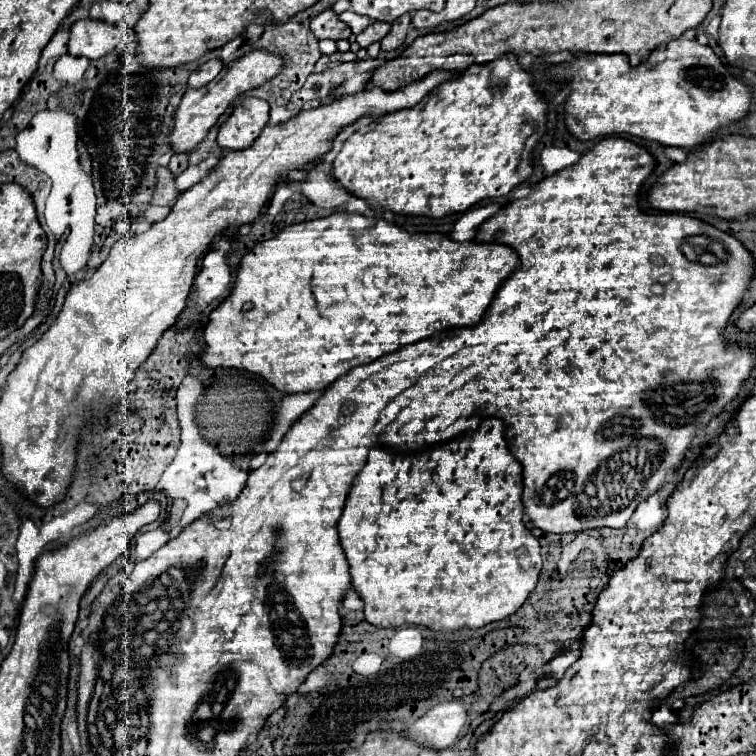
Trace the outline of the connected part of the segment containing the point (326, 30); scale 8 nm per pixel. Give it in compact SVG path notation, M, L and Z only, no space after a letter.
M324 10L310 22L310 30L314 32L316 38L330 38L330 40L342 40L352 34L350 26L338 18L334 10Z

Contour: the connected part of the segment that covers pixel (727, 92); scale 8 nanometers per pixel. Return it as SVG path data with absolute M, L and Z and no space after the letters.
M678 38L670 42L670 46L662 46L662 50L654 50L654 54L636 68L630 66L626 54L596 54L592 60L576 58L570 64L556 66L550 70L550 78L552 76L570 80L572 84L572 92L566 100L566 124L578 140L632 134L644 140L656 140L664 146L692 150L706 144L716 130L746 118L752 106L752 88L732 76L710 46L686 38Z

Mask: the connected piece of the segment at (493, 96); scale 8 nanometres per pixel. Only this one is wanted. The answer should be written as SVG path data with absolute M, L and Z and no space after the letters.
M506 54L506 56L502 56L502 58L494 60L494 62L488 62L488 64L474 64L474 66L470 66L468 70L458 74L458 78L442 82L438 88L434 88L430 94L426 94L422 98L422 102L418 102L416 106L384 114L380 118L370 120L362 128L358 128L344 142L344 148L340 150L340 154L334 160L334 178L340 180L342 186L348 192L352 192L358 198L364 198L364 200L372 202L374 206L390 208L396 214L414 214L414 216L432 216L432 218L442 218L444 214L452 214L452 212L466 212L468 208L472 208L474 204L478 204L484 198L496 198L496 196L508 194L514 186L522 184L532 174L532 150L538 146L538 142L542 140L542 136L546 132L548 102L536 90L536 86L530 82L530 78L532 78L530 70L524 70L514 54Z

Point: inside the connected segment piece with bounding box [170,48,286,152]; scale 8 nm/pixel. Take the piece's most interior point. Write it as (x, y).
(200, 108)

